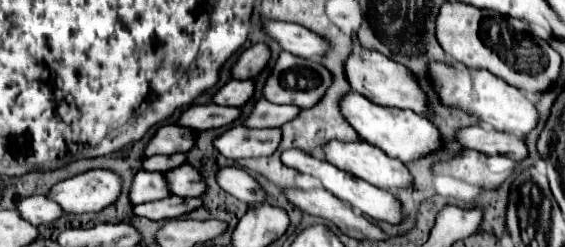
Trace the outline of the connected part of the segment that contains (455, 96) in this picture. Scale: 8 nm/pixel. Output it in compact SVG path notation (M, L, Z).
M430 63L432 85L438 91L442 103L460 107L482 119L484 127L506 131L506 133L530 133L538 125L538 109L536 105L516 87L508 85L500 77L494 77L488 71L472 71L472 69L456 69L444 63Z

